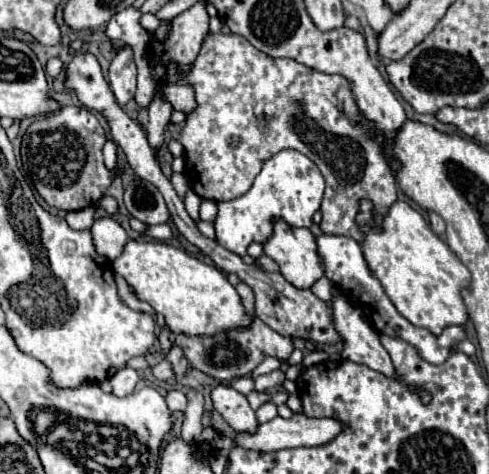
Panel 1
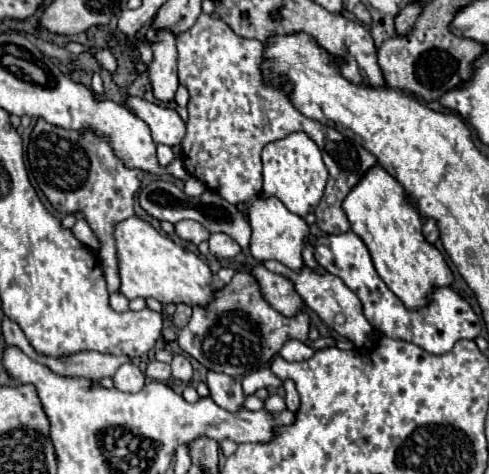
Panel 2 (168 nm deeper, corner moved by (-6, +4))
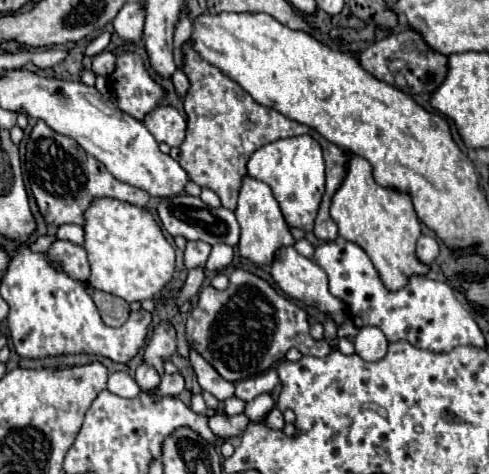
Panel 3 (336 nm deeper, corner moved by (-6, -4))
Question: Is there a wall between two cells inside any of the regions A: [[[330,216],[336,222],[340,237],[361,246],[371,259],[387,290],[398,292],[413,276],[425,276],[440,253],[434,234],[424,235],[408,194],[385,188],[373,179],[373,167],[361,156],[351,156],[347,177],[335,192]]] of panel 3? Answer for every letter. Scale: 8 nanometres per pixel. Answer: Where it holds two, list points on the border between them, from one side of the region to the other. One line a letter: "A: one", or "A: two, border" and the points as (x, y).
A: two, border (423, 234), (416, 240), (415, 250), (416, 255), (428, 264)

